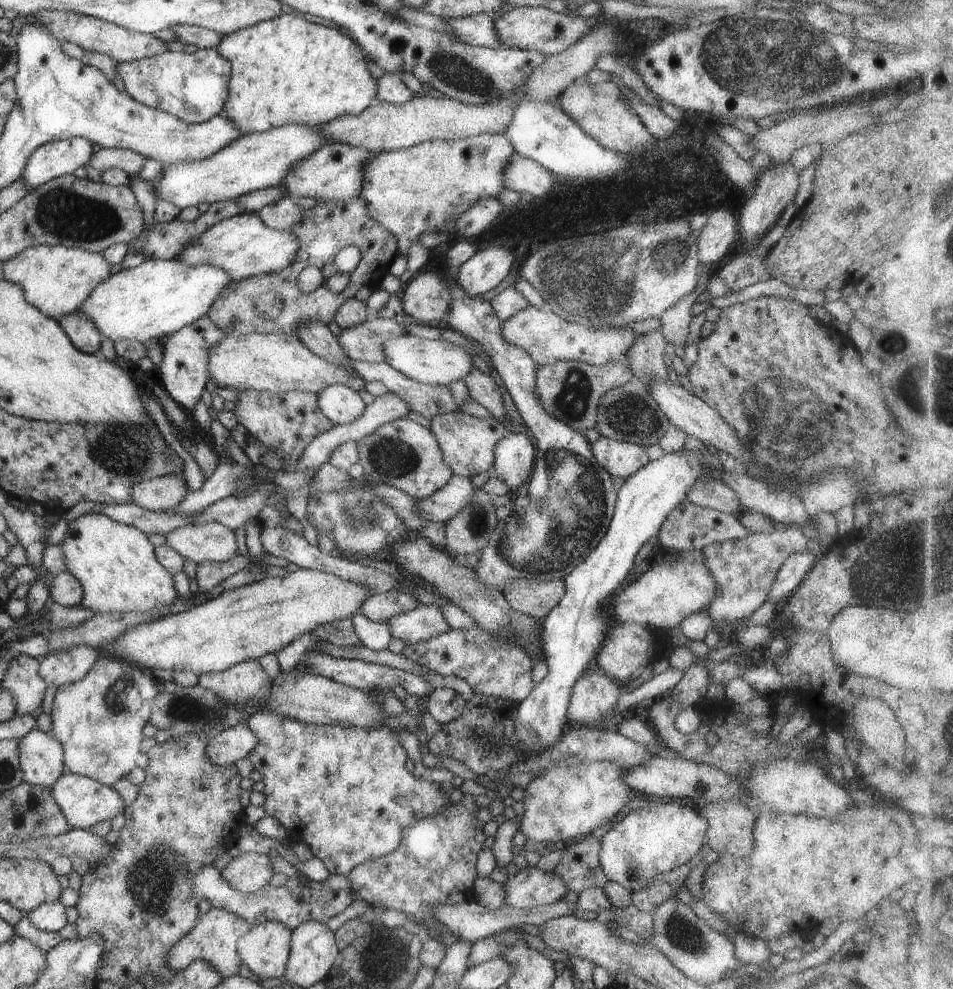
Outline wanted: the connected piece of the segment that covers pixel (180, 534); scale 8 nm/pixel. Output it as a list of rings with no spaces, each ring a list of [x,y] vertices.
[[[220,523],[183,526],[165,536],[168,546],[197,564],[202,561],[229,561],[237,555],[234,531]]]

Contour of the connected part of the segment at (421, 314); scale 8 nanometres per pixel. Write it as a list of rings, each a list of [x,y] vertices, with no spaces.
[[[436,272],[414,274],[401,289],[400,297],[405,314],[422,325],[437,325],[451,305],[450,289]]]

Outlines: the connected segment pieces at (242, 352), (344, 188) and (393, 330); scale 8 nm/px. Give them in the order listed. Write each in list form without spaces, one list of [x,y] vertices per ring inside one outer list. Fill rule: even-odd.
[[[282,333],[229,334],[209,350],[209,378],[222,388],[256,389],[271,393],[288,391],[319,395],[330,385],[341,384],[359,391],[366,381],[355,371],[315,355],[296,335]]]
[[[326,143],[314,152],[308,153],[302,160],[296,161],[280,185],[284,196],[297,200],[312,196],[318,202],[344,200],[358,197],[363,187],[363,164],[378,153],[368,152],[360,147],[351,147],[344,143]]]
[[[372,315],[355,327],[342,329],[336,338],[349,358],[355,361],[384,363],[384,342],[404,333],[405,326],[397,323],[395,319]]]

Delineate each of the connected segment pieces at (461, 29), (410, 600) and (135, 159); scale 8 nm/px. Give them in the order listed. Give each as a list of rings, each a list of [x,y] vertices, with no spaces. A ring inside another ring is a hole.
[[[476,13],[464,18],[448,19],[455,37],[463,43],[477,47],[497,49],[506,47],[497,39],[493,18],[486,13]]]
[[[396,589],[369,596],[359,608],[364,619],[377,623],[386,623],[389,618],[415,609],[420,602],[406,591]]]
[[[102,147],[91,156],[90,165],[96,170],[104,172],[106,169],[117,168],[135,177],[146,164],[148,158],[130,149],[105,149]]]

